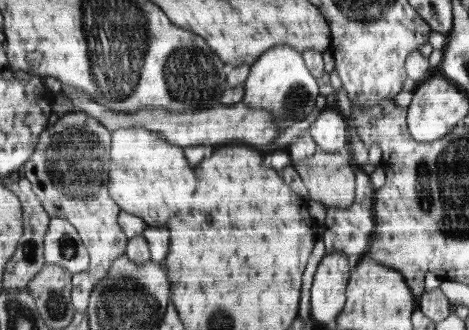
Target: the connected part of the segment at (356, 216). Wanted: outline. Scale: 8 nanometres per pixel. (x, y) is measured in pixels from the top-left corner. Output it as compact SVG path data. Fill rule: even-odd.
M350 144L346 146L345 151L348 152L353 170L355 170L357 175L355 201L352 202L350 208L326 207L322 222L322 227L324 228L322 238L326 244L326 254L339 254L339 252L342 252L348 257L356 258L356 261L359 261L366 256L367 250L370 249L371 238L373 237L374 212L372 212L372 208L375 208L374 188L373 184L370 184L370 178L364 172L360 172L361 168L358 168L359 166L351 158Z

